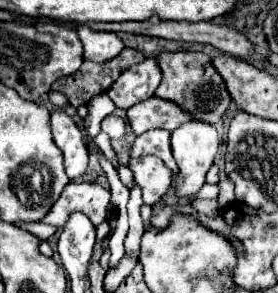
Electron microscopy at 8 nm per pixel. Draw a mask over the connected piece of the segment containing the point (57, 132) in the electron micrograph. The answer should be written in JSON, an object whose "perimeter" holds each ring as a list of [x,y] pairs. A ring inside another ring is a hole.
{"perimeter":[[[62,109],[52,113],[52,135],[54,143],[64,153],[64,167],[70,179],[80,177],[88,167],[88,149],[82,143],[82,133],[76,127],[74,119]]]}

